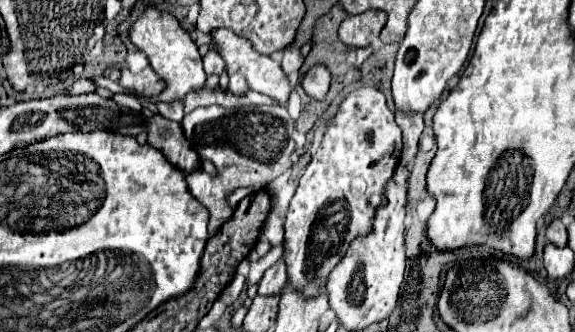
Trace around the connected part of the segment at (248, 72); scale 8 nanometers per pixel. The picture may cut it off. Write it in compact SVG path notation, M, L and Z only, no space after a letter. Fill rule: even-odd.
M217 29L210 31L210 37L214 37L212 41L212 49L216 53L222 55L222 59L226 61L226 71L229 75L228 91L234 93L234 95L242 95L246 91L254 90L258 93L264 93L264 95L270 95L272 99L276 99L278 103L286 103L288 101L288 95L292 91L290 83L288 83L288 77L284 75L284 71L280 69L280 63L278 59L272 59L268 55L260 55L258 51L252 49L252 45L234 35L230 29ZM244 75L244 77L242 77Z

